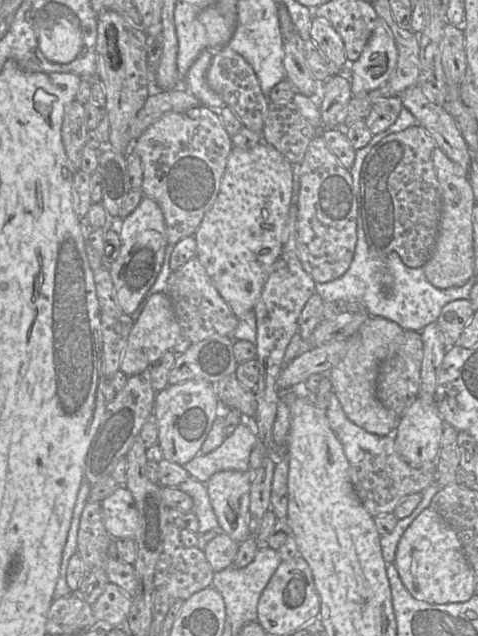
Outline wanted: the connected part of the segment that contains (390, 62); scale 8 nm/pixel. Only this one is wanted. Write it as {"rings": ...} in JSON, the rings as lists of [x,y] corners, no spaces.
{"rings":[[[378,17],[376,27],[359,59],[348,65],[354,97],[383,86],[395,70],[398,49],[386,23]]]}

